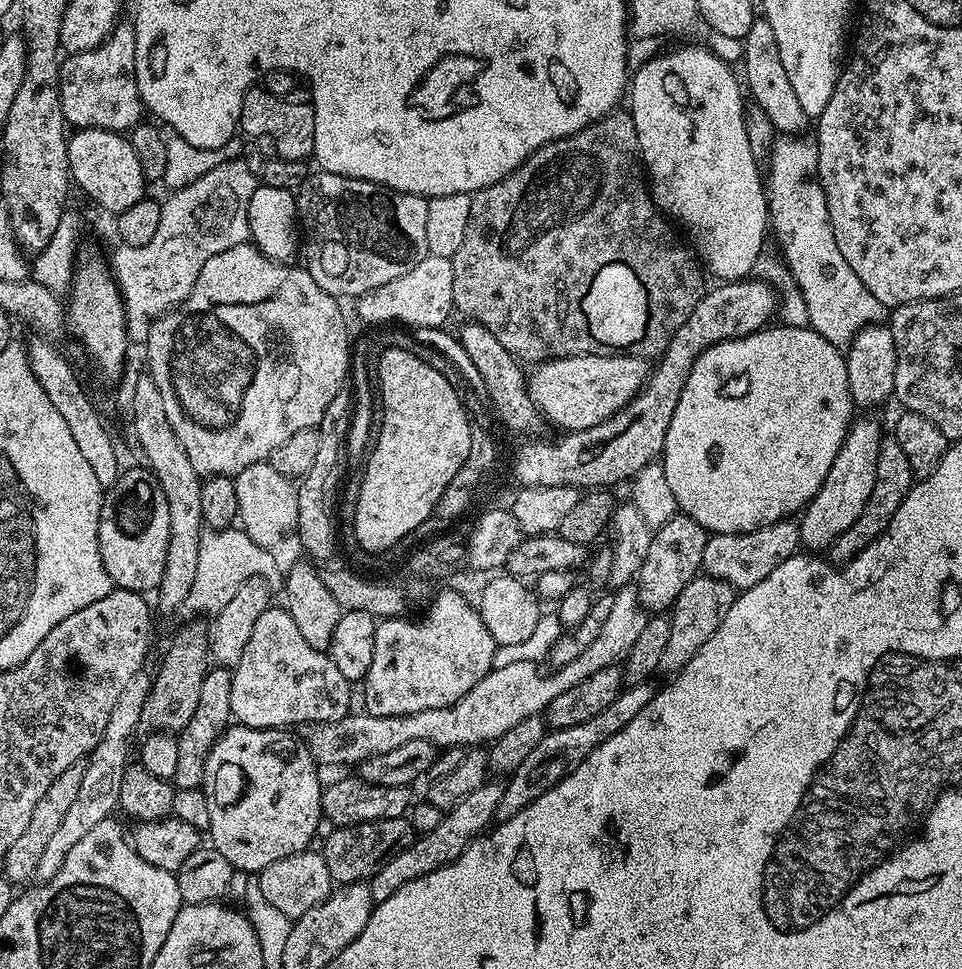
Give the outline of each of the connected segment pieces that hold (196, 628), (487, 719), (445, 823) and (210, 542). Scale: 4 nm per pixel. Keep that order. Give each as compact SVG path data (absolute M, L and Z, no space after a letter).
M207 623L188 624L169 642L164 661L152 676L152 690L146 698L146 706L142 706L140 728L145 733L179 734L186 722L194 718L194 710L198 710L198 698L202 694L204 675L210 667L209 632Z
M635 587L620 588L612 596L610 615L602 622L602 631L598 638L578 654L578 658L568 660L561 668L552 668L548 673L540 672L541 665L537 661L514 662L511 666L493 668L458 702L448 708L438 710L418 710L418 714L405 716L371 716L367 710L338 718L334 722L314 722L301 724L298 735L310 750L317 765L352 764L358 766L366 758L374 758L378 754L387 754L397 746L406 742L430 742L437 749L443 750L453 746L484 746L498 739L506 730L518 726L531 716L539 716L570 686L578 686L595 674L597 670L606 670L606 666L620 664L634 646L635 640L642 635L649 613L640 604L640 595Z
M485 782L482 786L478 786L478 790L474 790L474 794L466 794L466 798L462 802L458 802L458 806L454 806L444 814L444 820L438 822L435 830L417 835L410 850L402 850L402 854L398 854L398 858L390 858L390 862L386 862L386 866L382 866L382 870L378 870L378 874L374 874L370 881L373 901L379 902L390 898L390 894L394 894L394 890L406 886L406 882L430 874L441 868L443 864L457 860L462 854L462 850L466 850L468 845L493 823L498 804L502 799L504 784L492 783Z
M241 527L203 529L199 536L197 573L190 594L184 599L183 609L196 614L215 616L233 598L235 591L253 579L273 579L278 568L271 549L258 546Z

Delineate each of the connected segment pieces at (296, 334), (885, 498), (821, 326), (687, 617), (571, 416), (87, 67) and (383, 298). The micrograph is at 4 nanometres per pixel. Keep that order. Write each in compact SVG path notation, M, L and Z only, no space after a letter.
M249 242L247 244L239 244L233 248L222 248L211 253L212 257L204 260L202 270L198 274L198 278L194 282L194 286L190 290L190 294L186 299L177 304L171 312L157 320L156 325L150 330L146 341L148 347L148 368L147 375L154 378L154 382L158 386L158 390L162 394L162 403L166 409L166 418L170 418L170 426L174 426L174 434L178 434L178 442L182 442L182 450L186 450L186 458L190 458L190 466L194 466L194 470L202 478L210 476L230 476L236 477L242 470L246 470L246 466L254 466L255 464L263 464L271 457L274 450L278 450L278 446L282 446L282 442L286 442L286 438L294 438L294 434L298 434L298 430L306 430L319 426L322 422L322 414L326 414L326 406L330 406L330 402L334 402L334 394L338 394L345 387L345 382L350 376L350 338L348 340L348 324L344 321L344 312L340 309L341 301L324 292L318 286L318 282L314 282L314 278L308 273L307 267L291 268L293 265L288 262L277 262L271 260L266 254L262 254L255 244Z
M888 434L880 441L878 450L878 474L874 482L874 490L870 490L870 498L866 498L866 506L862 506L862 514L858 514L858 522L850 526L841 536L835 540L832 547L827 549L826 556L831 563L843 566L859 554L863 548L870 546L886 530L890 518L902 506L906 494L912 488L914 477L910 470L910 461L906 458L906 453L902 451L902 446L898 446L895 435Z
M784 134L770 149L770 155L767 157L768 176L766 172L770 228L774 236L776 232L776 240L780 243L779 251L782 253L784 263L792 273L802 298L806 298L809 325L815 332L822 334L826 342L844 350L863 328L881 323L885 319L886 309L882 302L878 302L878 298L874 298L874 294L870 294L870 290L866 290L866 286L862 286L862 278L858 278L858 274L850 270L846 258L842 258L838 250L838 242L834 242L834 226L830 226L830 210L826 206L824 191L818 179L816 146L811 139L808 139L809 141L804 139L808 138L801 138L796 134Z
M707 574L696 575L684 587L682 594L678 594L675 604L670 609L672 629L670 638L666 641L666 650L662 650L659 671L668 672L667 674L681 672L686 662L690 662L690 658L694 658L694 654L702 650L706 638L710 638L714 630L718 630L722 618L726 618L730 606L734 606L737 595L737 589L730 587L724 580Z
M563 356L535 365L527 377L537 413L565 433L598 426L633 400L650 379L650 364L638 356Z
M117 26L104 43L89 52L69 55L60 66L62 114L73 129L101 128L107 132L127 133L141 123L146 109L140 101L134 70L134 32Z
M427 255L422 258L422 262L418 262L418 266L414 266L414 270L406 270L406 274L402 274L402 278L394 278L394 282L390 282L386 286L378 286L378 290L370 290L366 295L359 297L355 304L357 314L365 320L365 325L368 326L388 326L393 322L398 322L394 320L401 320L399 322L401 325L411 326L413 329L436 328L439 324L447 322L448 315L453 315L453 298L454 270L451 260Z

